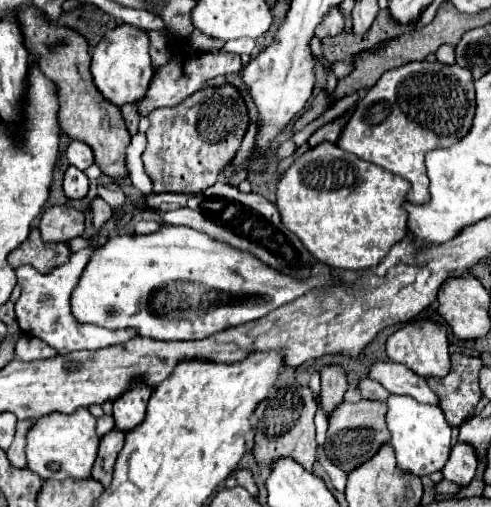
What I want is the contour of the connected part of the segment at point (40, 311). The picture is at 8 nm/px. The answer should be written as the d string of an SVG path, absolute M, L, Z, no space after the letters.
M98 248L80 250L80 252L72 254L72 260L68 264L58 266L56 270L52 270L48 274L40 274L32 266L16 268L18 286L22 288L20 300L16 302L16 320L22 328L22 332L44 340L58 354L68 354L68 352L74 352L74 350L98 350L102 346L120 344L120 342L126 342L126 340L136 336L134 330L116 330L114 332L114 330L106 330L106 328L100 328L100 326L94 326L94 324L76 324L76 320L70 312L70 294L80 280L84 266L88 264L90 256L96 250Z

